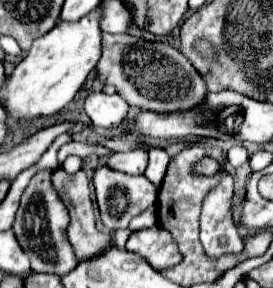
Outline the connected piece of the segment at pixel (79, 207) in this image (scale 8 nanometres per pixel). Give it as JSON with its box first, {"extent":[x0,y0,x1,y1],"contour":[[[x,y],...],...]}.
{"extent":[51,168,113,260],"contour":[[[59,168],[53,176],[51,176],[51,182],[53,182],[53,188],[57,190],[61,202],[67,206],[69,210],[69,216],[71,216],[71,222],[67,226],[67,236],[69,236],[69,242],[71,246],[75,248],[75,256],[79,260],[85,260],[89,256],[95,256],[97,252],[101,252],[103,248],[107,248],[113,240],[109,234],[101,234],[97,228],[95,228],[95,214],[93,214],[93,204],[91,204],[91,198],[89,198],[89,180],[85,176],[83,170],[79,170],[77,174],[67,174],[63,168]]]}

